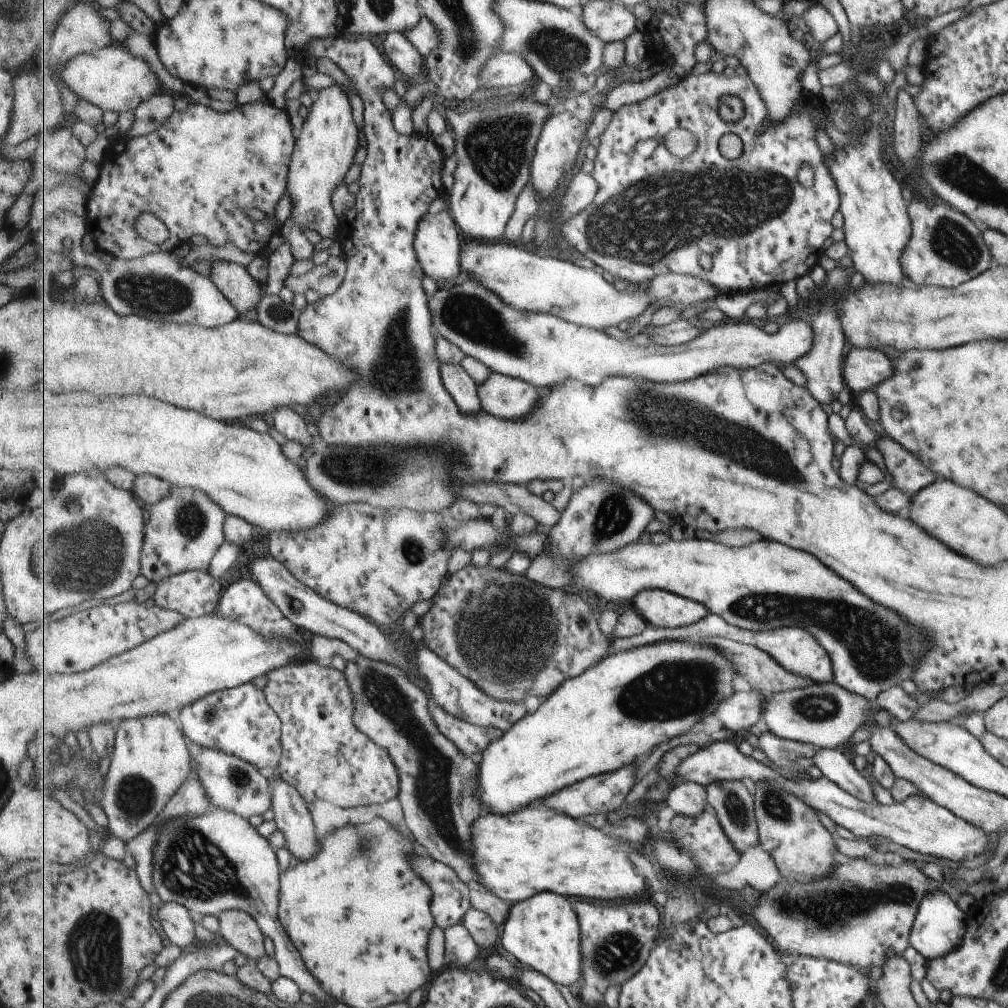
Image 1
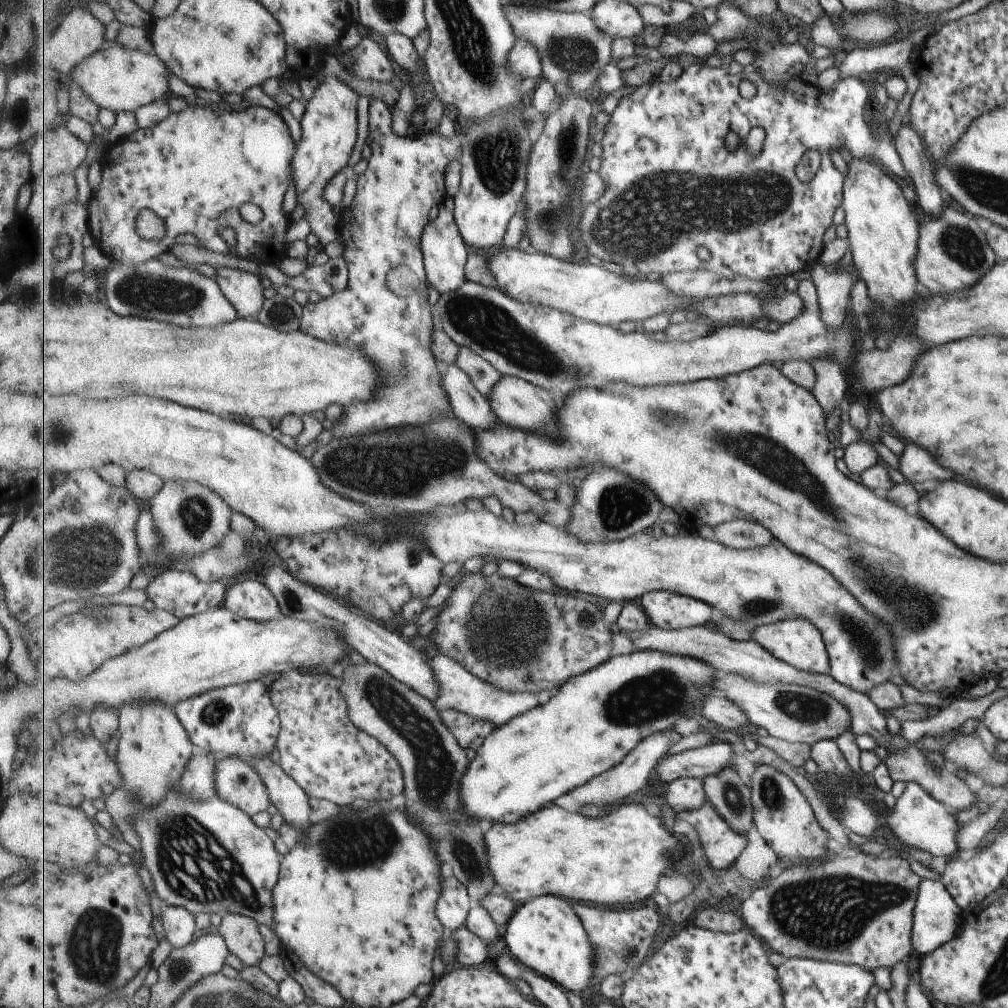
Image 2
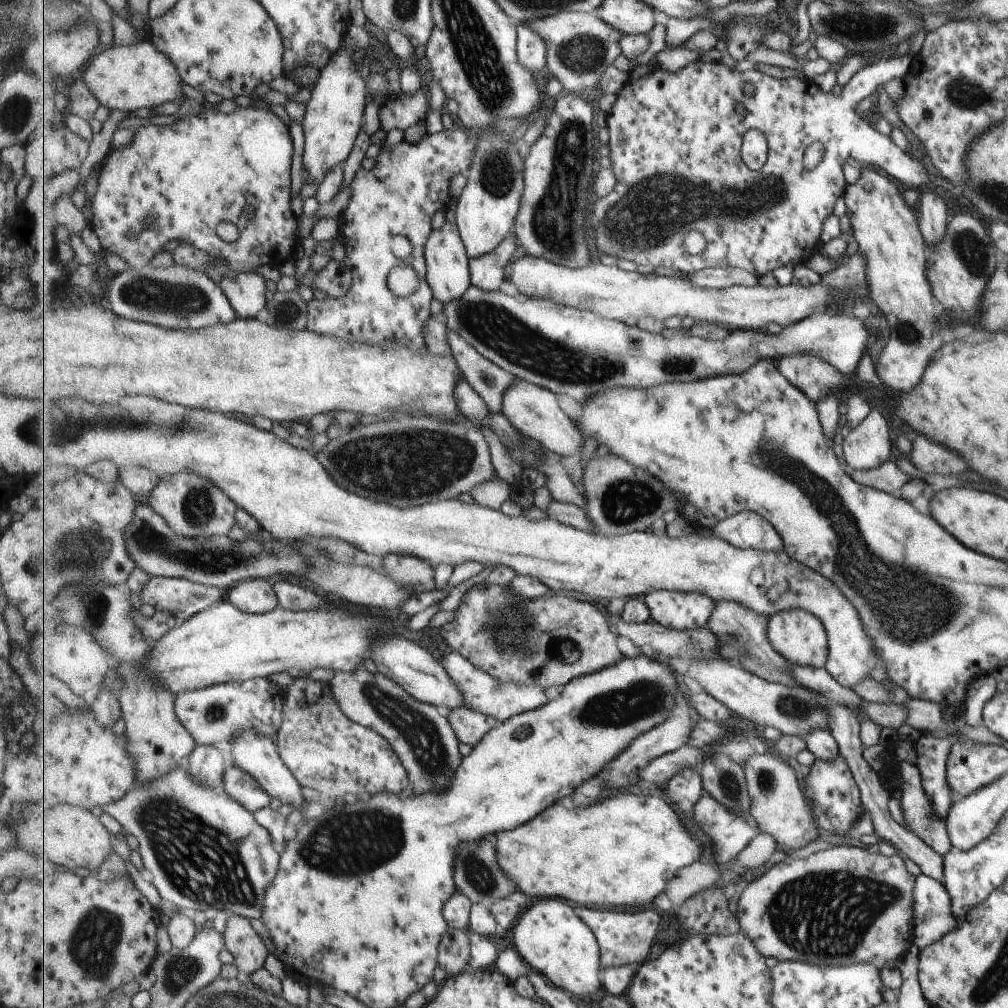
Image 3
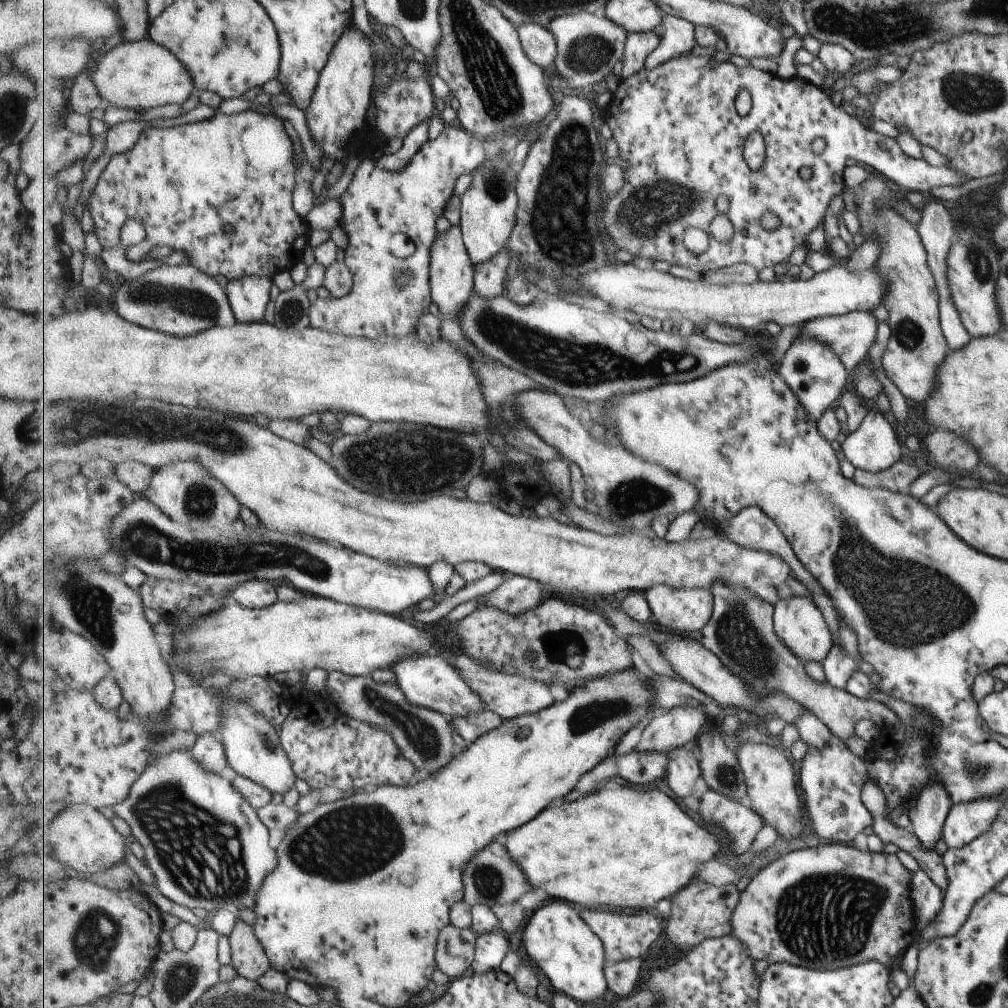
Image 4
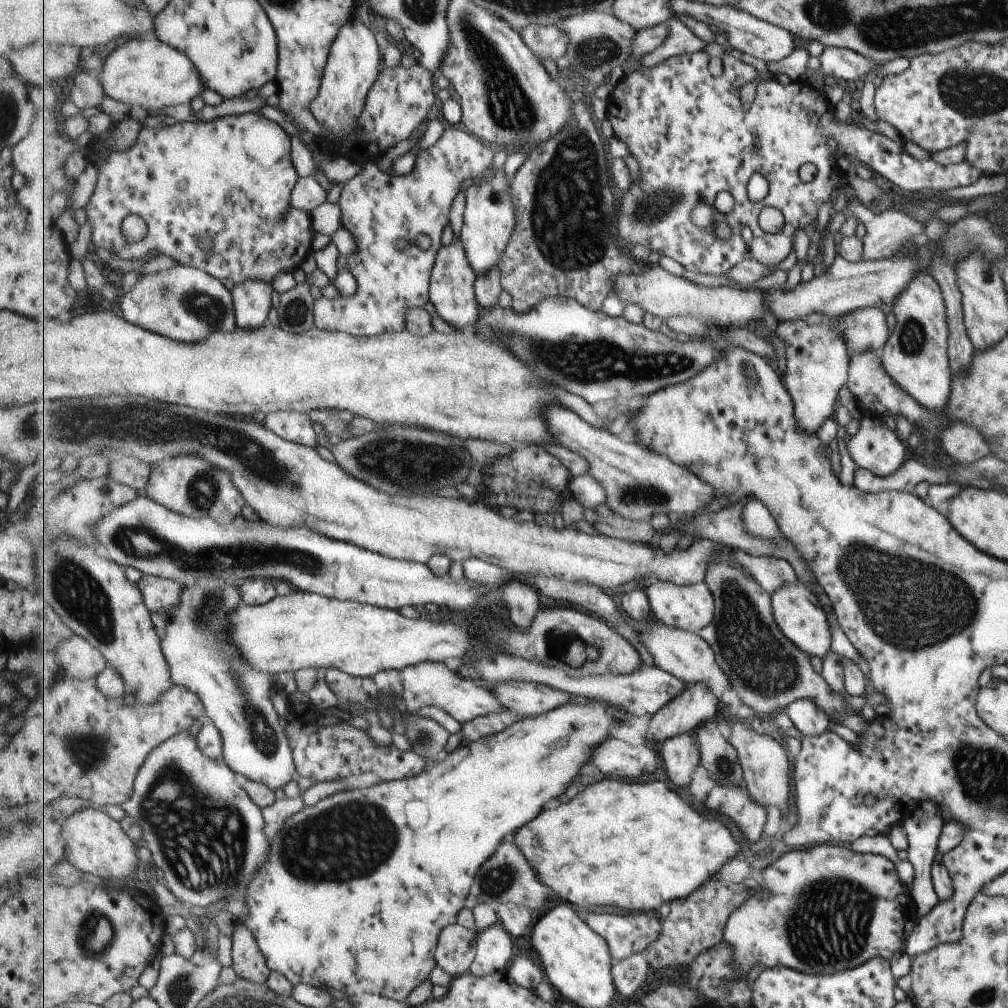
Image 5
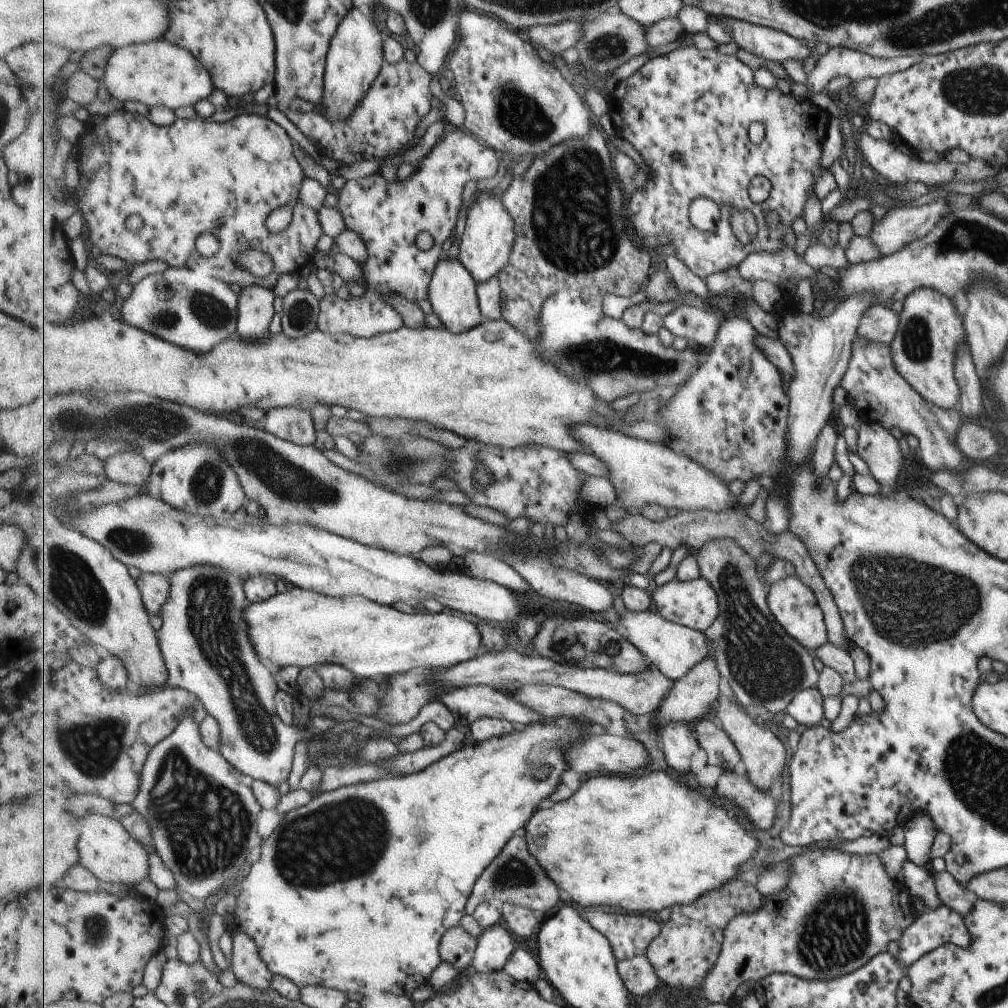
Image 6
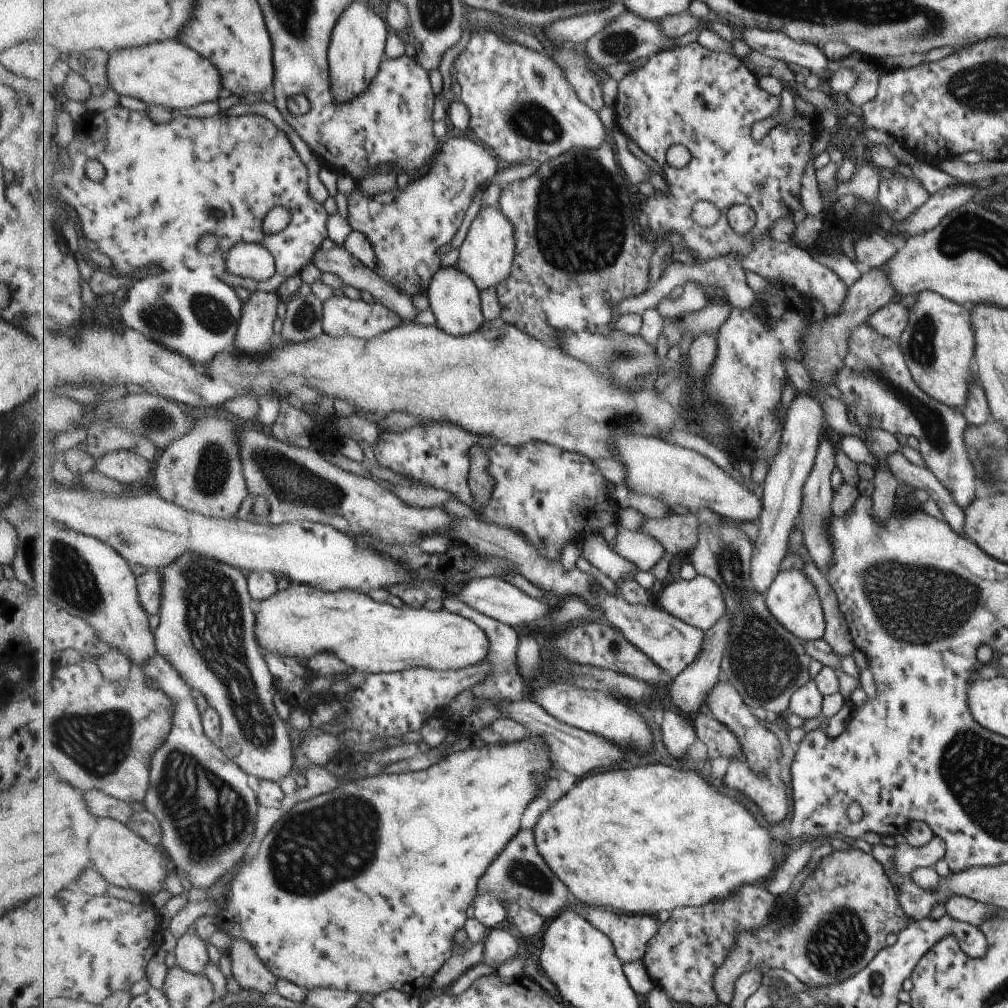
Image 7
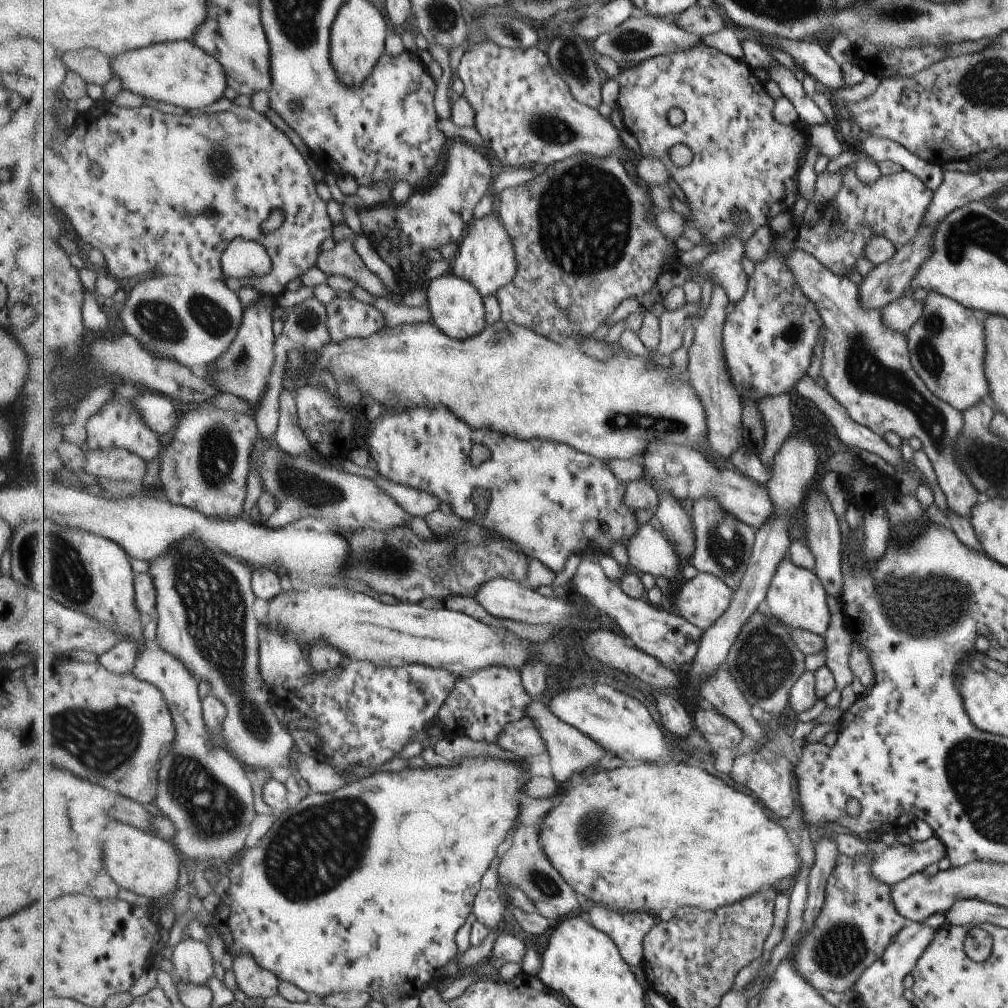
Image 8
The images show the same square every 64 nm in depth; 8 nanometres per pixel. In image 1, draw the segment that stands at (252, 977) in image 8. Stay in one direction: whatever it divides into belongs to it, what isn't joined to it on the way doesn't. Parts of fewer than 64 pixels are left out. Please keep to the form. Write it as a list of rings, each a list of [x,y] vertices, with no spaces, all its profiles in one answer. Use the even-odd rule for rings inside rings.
[[[230,909],[223,912],[219,919],[222,927],[220,936],[223,941],[248,956],[250,961],[257,961],[266,956],[266,934],[251,912]]]

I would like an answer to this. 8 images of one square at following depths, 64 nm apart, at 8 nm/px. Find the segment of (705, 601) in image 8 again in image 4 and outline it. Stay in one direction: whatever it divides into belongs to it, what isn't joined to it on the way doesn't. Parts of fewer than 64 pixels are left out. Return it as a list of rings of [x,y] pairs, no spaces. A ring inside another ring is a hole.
[[[666,585],[646,592],[658,624],[698,635],[715,613],[715,594],[710,589],[677,589]]]

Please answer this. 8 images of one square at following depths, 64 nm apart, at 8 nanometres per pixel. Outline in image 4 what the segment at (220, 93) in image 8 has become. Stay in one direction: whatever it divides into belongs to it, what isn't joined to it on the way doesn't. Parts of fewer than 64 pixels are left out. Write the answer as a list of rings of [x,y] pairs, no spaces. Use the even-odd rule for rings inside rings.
[[[150,34],[142,40],[125,42],[112,49],[100,58],[91,77],[108,103],[139,112],[166,104],[184,104],[190,94],[198,92],[185,62],[169,48],[158,44]]]

